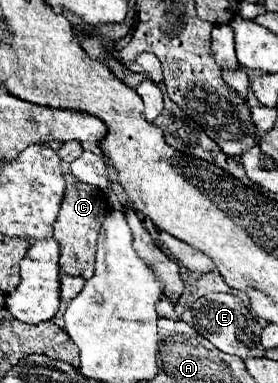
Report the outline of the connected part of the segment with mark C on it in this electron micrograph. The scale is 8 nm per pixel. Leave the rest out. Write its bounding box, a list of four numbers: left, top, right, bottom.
[53,174,109,280]

